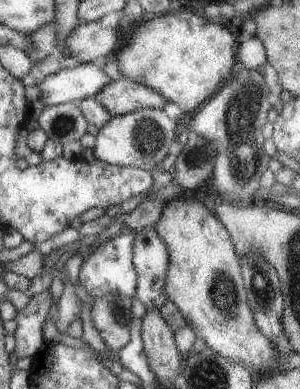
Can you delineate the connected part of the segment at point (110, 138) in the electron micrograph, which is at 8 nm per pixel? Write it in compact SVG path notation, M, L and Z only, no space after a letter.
M138 108L112 116L98 128L92 153L95 159L124 167L150 171L165 158L169 146L175 142L176 119L171 119L162 108Z

